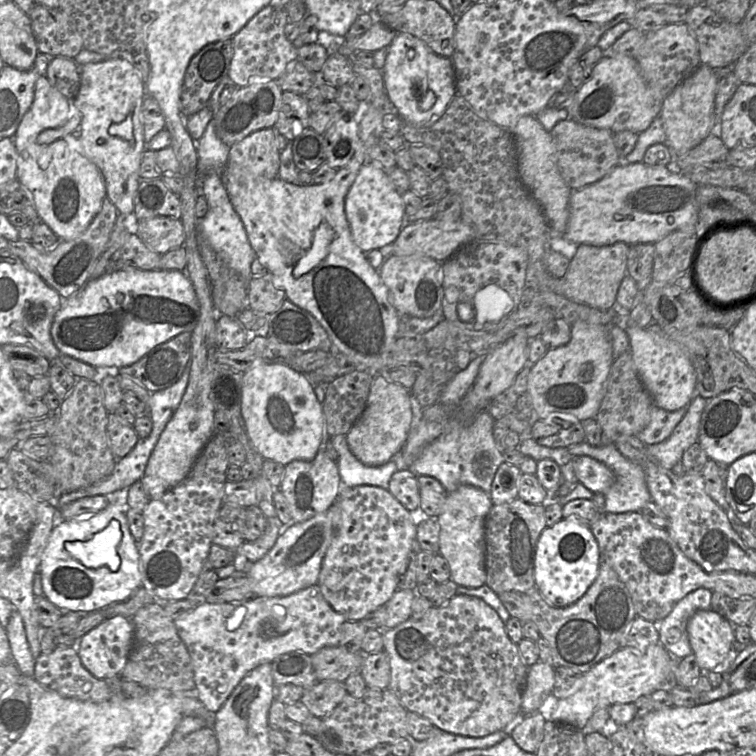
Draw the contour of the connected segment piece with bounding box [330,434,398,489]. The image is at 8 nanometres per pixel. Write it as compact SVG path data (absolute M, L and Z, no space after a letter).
M346 435L330 437L338 453L337 465L343 486L373 485L389 489L391 477L398 471L394 459L381 466L368 466L351 452Z

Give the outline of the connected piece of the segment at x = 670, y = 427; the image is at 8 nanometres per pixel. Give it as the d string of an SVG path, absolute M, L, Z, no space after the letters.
M655 405L652 406L648 425L636 436L646 446L658 444L666 440L681 421L688 409L688 405L675 410L667 411Z

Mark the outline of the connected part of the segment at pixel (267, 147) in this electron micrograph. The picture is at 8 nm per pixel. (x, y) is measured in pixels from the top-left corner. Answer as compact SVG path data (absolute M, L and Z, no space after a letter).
M263 128L252 132L230 146L228 163L237 164L254 175L267 179L278 177L280 150L275 128Z

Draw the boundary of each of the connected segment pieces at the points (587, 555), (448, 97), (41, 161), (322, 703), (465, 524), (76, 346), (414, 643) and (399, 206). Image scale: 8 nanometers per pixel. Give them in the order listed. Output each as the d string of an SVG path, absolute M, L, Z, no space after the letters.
M578 518L561 519L542 532L536 546L535 588L552 606L564 608L577 602L594 583L600 567L598 543L588 525Z
M396 33L381 71L395 111L404 122L416 127L433 125L457 94L452 59L437 55L423 40L408 33Z
M40 76L35 83L34 100L24 114L12 137L17 150L17 179L32 194L40 221L46 223L61 240L71 240L79 236L100 211L106 198L104 177L98 166L84 154L72 149L64 138L48 144L39 144L38 135L48 128L58 128L69 119L70 101L61 94L48 80Z
M324 680L306 689L301 700L311 715L324 718L342 702L347 694L344 682Z
M461 485L448 493L443 511L438 516L439 553L448 561L450 579L458 586L479 588L486 583L485 520L492 506L490 496L483 490L471 485Z
M124 268L89 279L78 292L65 298L54 316L51 337L61 354L74 357L95 368L119 369L134 364L157 345L183 332L192 333L199 316L199 302L187 276L187 269L180 271Z
M457 594L441 607L431 607L426 615L414 620L411 617L392 629L383 631L384 650L389 656L391 679L389 689L395 694L398 701L407 711L415 712L430 720L439 729L467 737L484 737L496 731L509 731L511 726L522 716L521 702L525 686L528 667L524 664L517 644L512 642L507 635L505 623L500 619L494 609L482 599Z
M365 162L345 198L345 213L354 243L368 252L392 244L407 223L402 196L396 191L387 172L377 163Z

